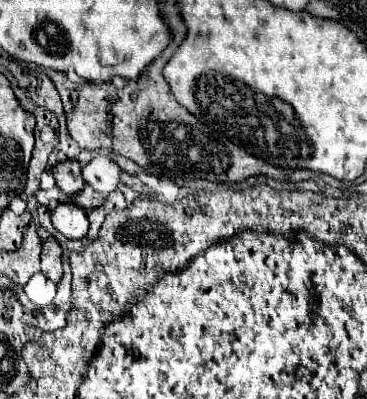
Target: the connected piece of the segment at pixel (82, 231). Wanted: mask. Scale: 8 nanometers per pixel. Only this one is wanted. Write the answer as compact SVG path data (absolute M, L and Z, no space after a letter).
M59 204L55 210L51 210L51 222L65 238L79 240L85 238L89 230L87 214L75 204Z

